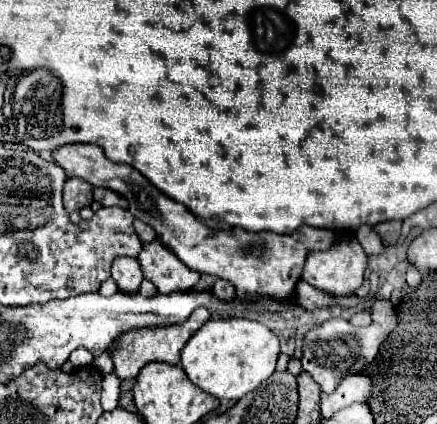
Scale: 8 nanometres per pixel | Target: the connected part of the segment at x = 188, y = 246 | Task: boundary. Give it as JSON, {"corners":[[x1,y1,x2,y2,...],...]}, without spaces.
{"corners":[[64,145,54,151,56,163,66,171,68,177,82,177,94,187,106,187,118,191,126,197,128,209,136,219,148,223,158,239,186,263,186,267,216,275,234,285,238,299,252,299,252,297,270,297,276,301,286,301,296,289,300,281,304,263,308,253,312,251,326,251,336,241,348,237,348,231,336,229,316,229,302,225,290,235,278,235,272,231,244,231,242,227,226,227,226,229,212,229,202,219,198,219,190,209,182,203,162,195,146,177,130,165,110,163,104,157,98,145]]}

